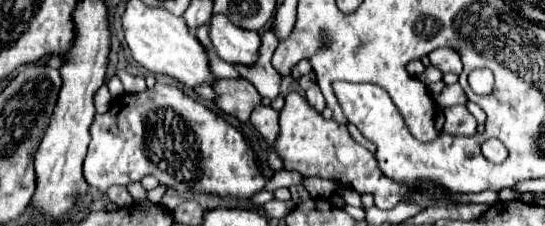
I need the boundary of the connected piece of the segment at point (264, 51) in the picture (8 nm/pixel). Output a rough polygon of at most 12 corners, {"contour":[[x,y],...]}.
{"contour":[[261,37],[255,65],[233,65],[261,97],[279,95],[281,75],[271,65],[277,37]]}

